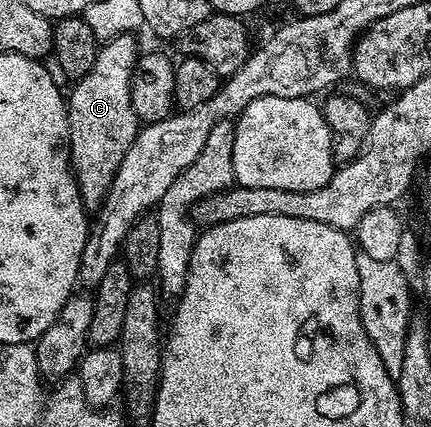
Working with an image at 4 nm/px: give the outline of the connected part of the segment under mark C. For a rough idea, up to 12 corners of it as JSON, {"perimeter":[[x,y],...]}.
{"perimeter":[[133,34],[68,91],[70,165],[94,213],[140,130]]}

